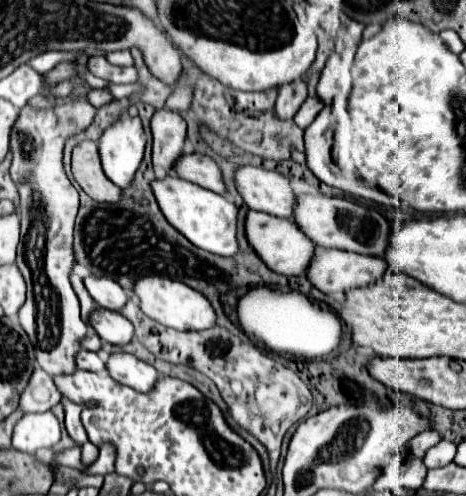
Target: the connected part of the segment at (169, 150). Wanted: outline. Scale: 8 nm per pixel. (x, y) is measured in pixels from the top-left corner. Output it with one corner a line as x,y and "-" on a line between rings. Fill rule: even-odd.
156,110
150,122
152,128
152,160
156,168
162,168
166,176
174,176
174,168
184,154
186,140
186,122
178,112
172,110

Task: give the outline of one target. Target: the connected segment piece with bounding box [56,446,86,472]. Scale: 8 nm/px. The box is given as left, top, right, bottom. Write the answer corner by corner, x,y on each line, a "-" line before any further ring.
78,446
64,450
62,454
56,456
56,460
58,460
62,466
70,466
70,468
76,468
76,470
80,470
80,472
86,470
86,466
80,462
80,448
78,448

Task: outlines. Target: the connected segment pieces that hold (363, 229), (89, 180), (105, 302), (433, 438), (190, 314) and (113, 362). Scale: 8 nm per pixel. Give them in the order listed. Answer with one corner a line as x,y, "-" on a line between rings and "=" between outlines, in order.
312,194
298,196
294,222
298,222
302,232
306,232
318,246
366,254
366,256
384,256
392,232
392,222
384,218
380,212
336,196
328,196
328,198
312,196
=
80,142
72,152
72,174
76,182
82,186
86,194
90,194
98,202
120,202
122,190
114,188
110,180
106,180
106,174
100,164
98,144
96,142
=
86,276
84,286
100,308
118,312
128,302
128,292
116,280
100,278
100,276
=
432,429
424,430
424,432
420,432
420,434
408,444
408,448
410,448
410,452
412,452
414,458
422,458
422,456
426,454
426,450
432,448
438,440
442,440
438,432
434,432
=
146,276
146,280
138,280
138,284
134,286
134,292
140,298
142,312
146,312
146,316
150,316
152,320
164,326
170,326
182,332
184,330
200,332
200,330
210,330
216,326
216,312
210,300
178,280
170,280
162,276
=
124,352
110,354
106,368
116,382
126,384
138,392
150,392
160,378
158,370
152,364
142,362
136,356

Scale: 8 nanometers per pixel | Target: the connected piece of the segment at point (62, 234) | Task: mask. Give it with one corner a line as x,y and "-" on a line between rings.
86,100
52,110
32,110
24,106
22,120
14,124
10,136
10,150
14,154
10,176
18,186
22,206
22,238
16,266
28,286
28,298
18,318
36,348
38,364
48,374
54,370
56,376
74,374
78,370
76,354
82,350
80,342
88,336
88,326
80,320
78,296
68,278
74,266
72,228
78,212
78,192
62,168
62,148
68,136
90,126
94,114
96,108

